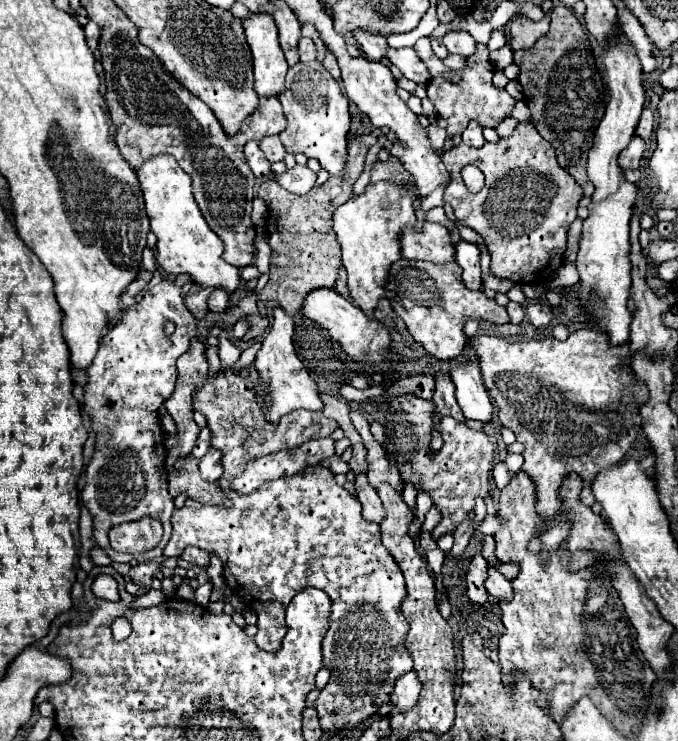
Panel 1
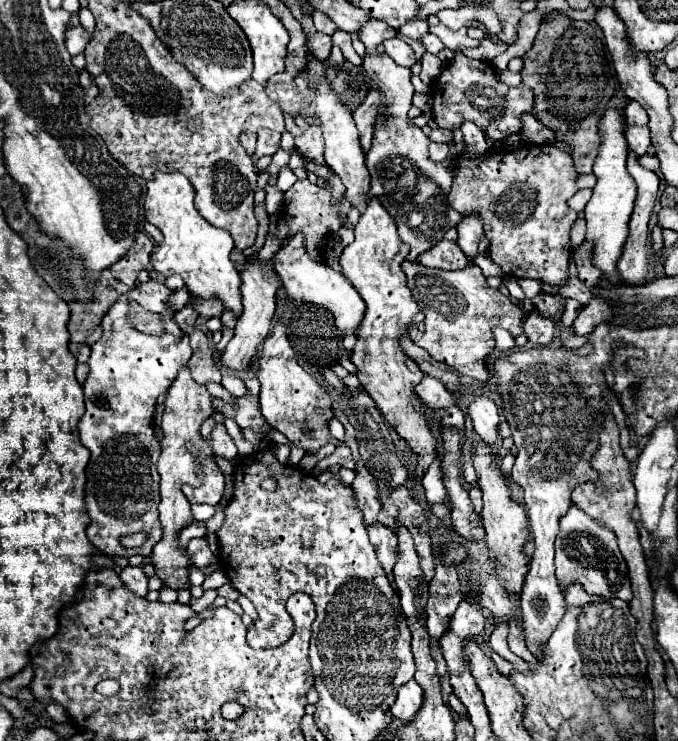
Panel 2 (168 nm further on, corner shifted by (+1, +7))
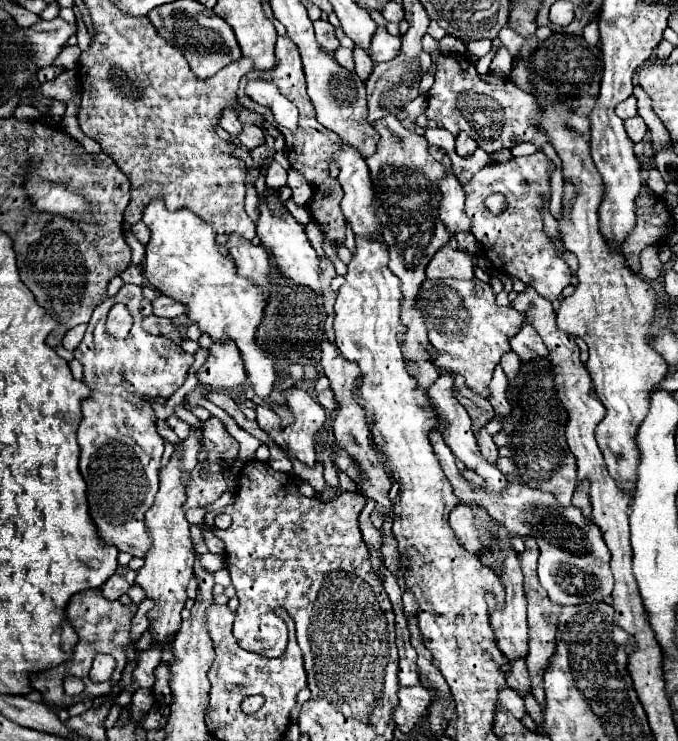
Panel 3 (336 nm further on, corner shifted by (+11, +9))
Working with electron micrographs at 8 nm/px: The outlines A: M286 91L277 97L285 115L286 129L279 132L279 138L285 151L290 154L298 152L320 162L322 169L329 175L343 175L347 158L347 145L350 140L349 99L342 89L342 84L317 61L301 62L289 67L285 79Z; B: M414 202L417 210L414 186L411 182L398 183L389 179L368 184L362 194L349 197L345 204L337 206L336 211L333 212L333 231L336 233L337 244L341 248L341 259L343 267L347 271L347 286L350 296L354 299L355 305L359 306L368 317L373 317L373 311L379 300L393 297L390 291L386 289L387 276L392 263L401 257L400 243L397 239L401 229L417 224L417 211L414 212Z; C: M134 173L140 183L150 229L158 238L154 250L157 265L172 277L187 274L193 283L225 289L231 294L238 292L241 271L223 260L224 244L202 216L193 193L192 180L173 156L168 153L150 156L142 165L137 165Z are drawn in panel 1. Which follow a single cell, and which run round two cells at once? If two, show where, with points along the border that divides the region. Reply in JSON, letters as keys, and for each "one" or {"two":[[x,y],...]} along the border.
{"A":"one","B":"one","C":"one"}

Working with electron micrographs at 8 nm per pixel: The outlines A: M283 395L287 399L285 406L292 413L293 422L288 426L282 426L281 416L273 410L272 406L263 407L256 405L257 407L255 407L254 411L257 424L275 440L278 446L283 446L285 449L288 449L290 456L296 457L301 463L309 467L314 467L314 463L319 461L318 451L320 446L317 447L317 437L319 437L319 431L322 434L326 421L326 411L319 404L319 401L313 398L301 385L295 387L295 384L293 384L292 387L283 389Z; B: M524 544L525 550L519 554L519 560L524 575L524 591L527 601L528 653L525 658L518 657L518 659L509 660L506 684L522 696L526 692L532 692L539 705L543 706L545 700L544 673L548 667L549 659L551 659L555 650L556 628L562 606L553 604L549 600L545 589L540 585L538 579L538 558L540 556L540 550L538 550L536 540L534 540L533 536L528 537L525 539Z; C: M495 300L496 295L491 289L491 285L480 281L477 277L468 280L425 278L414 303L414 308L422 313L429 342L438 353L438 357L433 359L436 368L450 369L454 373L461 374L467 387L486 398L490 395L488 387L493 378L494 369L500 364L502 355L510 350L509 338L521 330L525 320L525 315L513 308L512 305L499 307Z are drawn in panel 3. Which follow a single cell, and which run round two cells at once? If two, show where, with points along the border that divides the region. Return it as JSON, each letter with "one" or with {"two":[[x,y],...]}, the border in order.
{"A":"one","B":{"two":[[524,658],[530,682],[530,691]]},"C":"one"}

